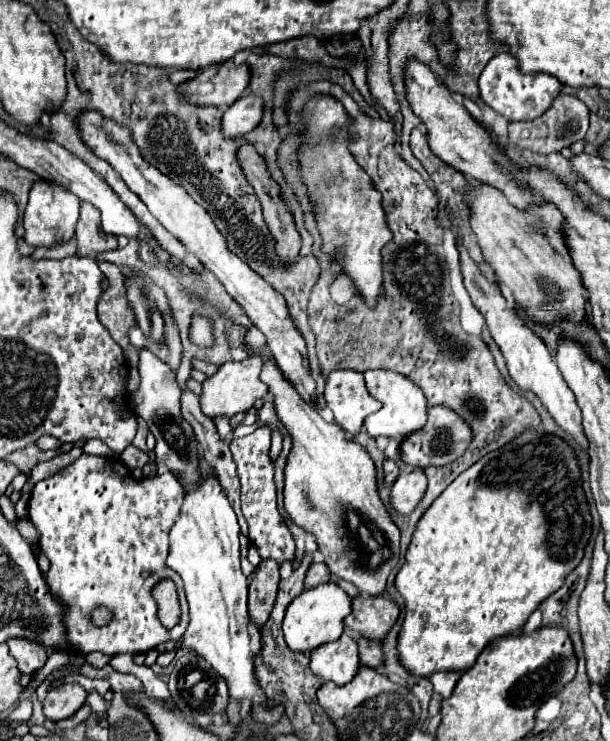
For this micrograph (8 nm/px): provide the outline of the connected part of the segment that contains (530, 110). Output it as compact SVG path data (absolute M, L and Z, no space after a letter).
M500 52L496 54L484 68L482 76L480 76L480 96L482 100L496 110L498 114L502 114L504 118L508 118L510 122L514 120L532 120L538 118L540 114L544 114L544 110L548 110L548 106L554 102L554 98L560 94L560 80L550 76L550 74L522 74L518 68L518 60L508 54L508 52Z

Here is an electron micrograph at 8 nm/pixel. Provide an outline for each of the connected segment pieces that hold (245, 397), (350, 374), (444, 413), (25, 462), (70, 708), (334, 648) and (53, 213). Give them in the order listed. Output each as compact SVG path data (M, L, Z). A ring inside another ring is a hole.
M248 356L246 360L242 362L226 362L220 366L220 370L210 376L202 388L202 398L200 398L200 404L202 404L202 412L210 418L214 416L234 416L238 412L246 412L254 406L256 400L264 398L268 394L268 386L260 380L260 370L262 370L262 358L260 356Z
M334 370L328 380L326 380L326 390L324 390L324 398L326 398L326 404L328 408L334 412L334 420L336 424L350 432L350 434L358 434L364 426L364 418L376 410L380 410L382 402L372 398L368 394L368 388L364 384L364 376L356 370Z
M432 406L428 410L426 426L406 436L400 446L400 452L402 452L402 460L414 468L446 466L456 458L460 458L468 450L470 442L472 442L472 430L454 410L448 410L446 406Z
M32 444L32 446L26 446L24 450L16 450L16 454L8 454L8 458L4 458L4 460L16 464L24 474L28 474L38 462L50 460L50 458L54 458L54 456L58 456L58 454L62 454L62 452L60 452L60 450L42 452L36 444Z
M70 682L50 688L42 706L46 718L58 722L72 716L84 704L84 700L86 700L86 690L78 682Z
M346 630L336 642L326 642L312 650L310 668L322 682L348 684L360 668L358 644Z
M38 180L34 182L30 194L28 194L28 204L24 208L24 230L26 236L24 240L30 246L54 246L68 242L74 236L74 226L78 222L78 198L72 194L66 186L54 182L54 180Z

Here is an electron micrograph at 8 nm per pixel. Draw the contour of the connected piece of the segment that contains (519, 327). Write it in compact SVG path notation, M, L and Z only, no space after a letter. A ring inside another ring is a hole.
M458 240L458 252L460 252L460 272L462 272L462 278L464 278L464 286L474 302L474 306L482 312L482 316L486 318L486 326L494 338L494 342L500 346L504 358L506 358L506 364L508 364L508 370L510 370L510 376L512 380L522 388L522 390L530 390L534 392L542 404L548 408L548 412L552 414L552 418L556 420L556 424L560 424L570 436L574 436L578 440L578 444L586 450L588 448L588 442L584 438L584 432L580 430L580 408L576 406L576 400L574 400L574 394L572 390L568 388L568 384L564 382L550 350L546 348L546 344L530 330L530 326L514 312L508 308L508 302L506 298L502 296L500 288L490 282L480 266L468 256L466 248L462 246L462 240Z

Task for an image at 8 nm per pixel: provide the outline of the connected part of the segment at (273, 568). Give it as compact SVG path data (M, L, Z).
M262 560L250 578L248 612L258 630L262 630L264 622L270 618L278 594L278 582L280 574L278 574L278 564L274 560Z

